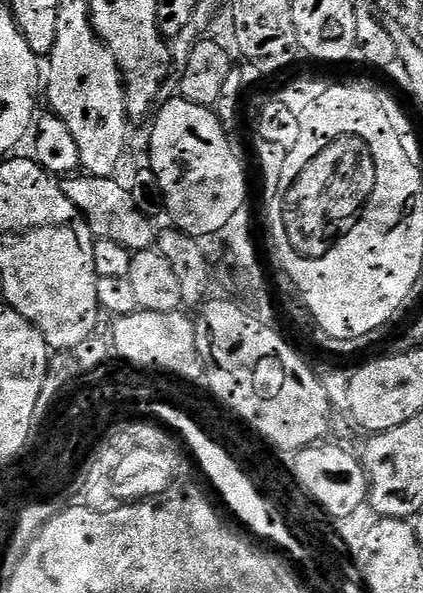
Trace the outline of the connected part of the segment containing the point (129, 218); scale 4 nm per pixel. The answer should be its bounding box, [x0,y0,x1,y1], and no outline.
[61,173,157,253]

